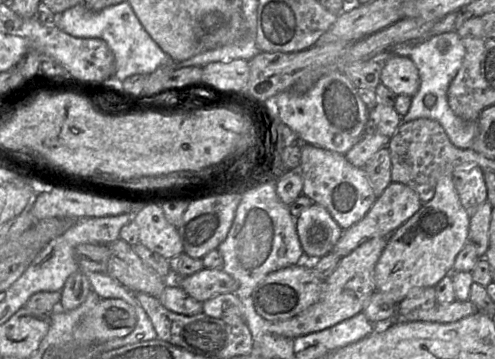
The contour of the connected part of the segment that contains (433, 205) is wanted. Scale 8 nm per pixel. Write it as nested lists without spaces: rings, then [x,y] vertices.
[[[444,173],[436,184],[435,195],[396,229],[374,268],[376,291],[391,295],[399,304],[413,288],[435,287],[453,271],[457,255],[467,244],[470,217],[453,184],[453,174]]]

